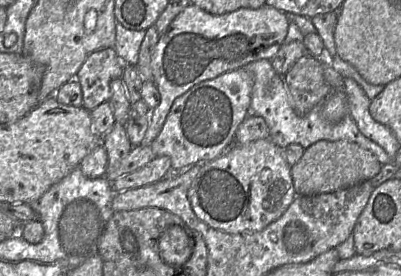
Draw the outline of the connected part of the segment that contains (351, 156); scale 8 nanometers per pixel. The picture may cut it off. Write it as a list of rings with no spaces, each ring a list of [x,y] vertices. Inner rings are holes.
[[[318,141],[305,149],[301,159],[291,167],[296,196],[333,193],[372,180],[382,165],[368,150],[349,141]]]

